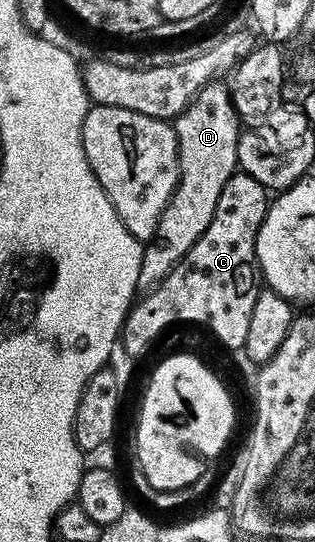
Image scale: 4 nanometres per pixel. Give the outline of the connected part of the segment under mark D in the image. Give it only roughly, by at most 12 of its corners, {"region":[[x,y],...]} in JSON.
{"region":[[212,81],[174,118],[179,182],[140,290],[188,260],[237,172],[241,118]]}

